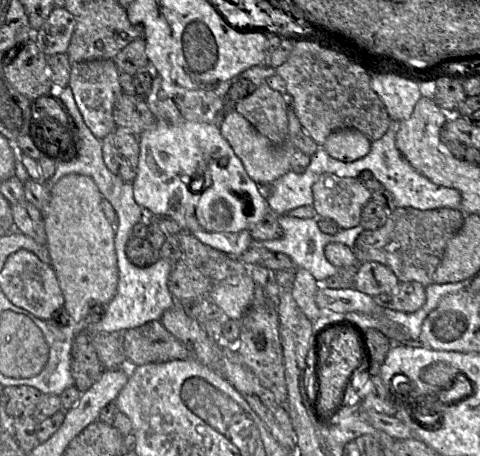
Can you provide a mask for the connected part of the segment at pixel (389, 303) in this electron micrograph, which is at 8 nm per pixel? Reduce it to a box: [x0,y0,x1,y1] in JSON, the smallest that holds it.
[373,282,426,313]

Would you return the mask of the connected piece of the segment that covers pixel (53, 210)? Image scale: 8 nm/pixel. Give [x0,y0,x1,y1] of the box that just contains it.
[41,173,118,322]

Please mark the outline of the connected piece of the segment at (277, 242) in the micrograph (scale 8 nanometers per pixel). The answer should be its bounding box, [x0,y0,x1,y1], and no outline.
[250,215,364,284]

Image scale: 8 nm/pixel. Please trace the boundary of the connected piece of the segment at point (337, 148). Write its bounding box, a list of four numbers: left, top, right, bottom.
[323,128,372,162]

